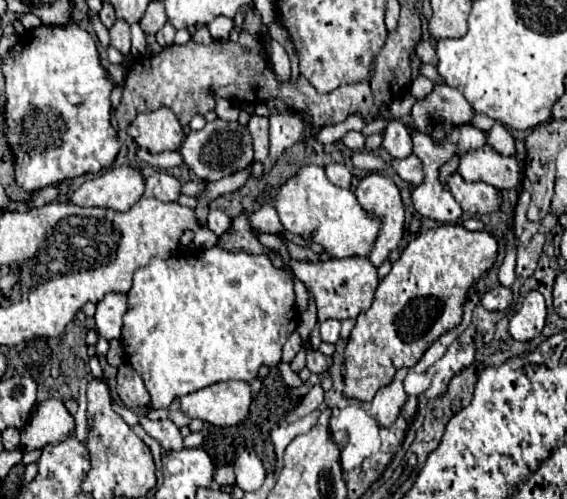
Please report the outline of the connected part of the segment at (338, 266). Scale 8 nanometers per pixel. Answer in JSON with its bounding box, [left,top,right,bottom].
[256,233,378,322]

